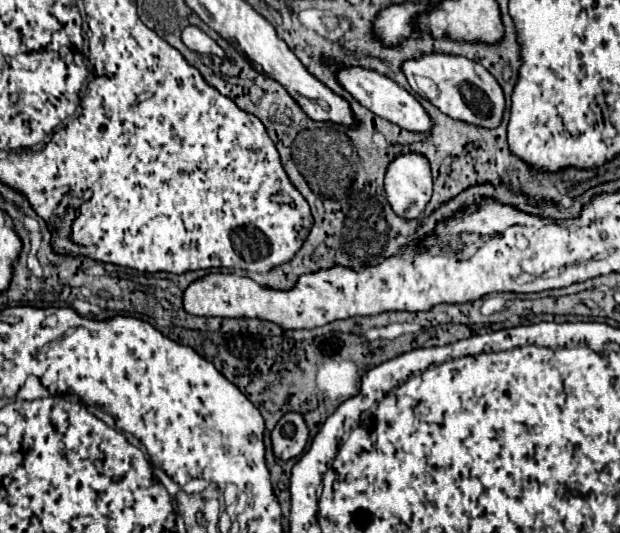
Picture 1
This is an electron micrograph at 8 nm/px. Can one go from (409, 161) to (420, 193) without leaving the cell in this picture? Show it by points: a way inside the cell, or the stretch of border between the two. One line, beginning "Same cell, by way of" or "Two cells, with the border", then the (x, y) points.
Same cell, by way of (413, 190)

